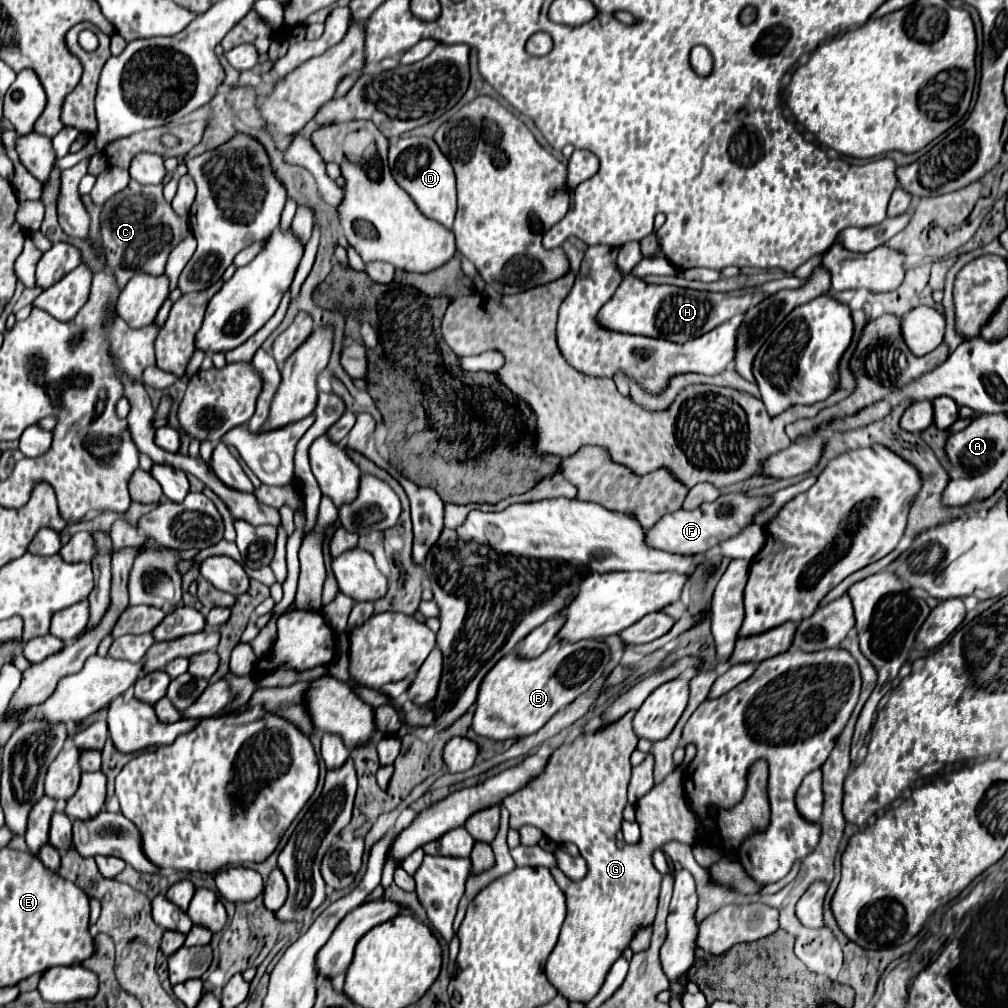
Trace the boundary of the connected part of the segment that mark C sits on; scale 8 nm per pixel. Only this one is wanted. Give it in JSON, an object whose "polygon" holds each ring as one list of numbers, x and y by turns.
{"polygon":[[129,181,127,189,115,193,109,201,103,203,101,213,101,245,105,251,107,267,113,271,117,285,123,289,131,277,137,273,161,275,165,263,175,245,191,235,189,221,175,215,171,205,163,199,163,185,139,185]]}

